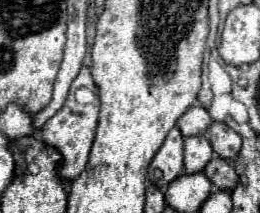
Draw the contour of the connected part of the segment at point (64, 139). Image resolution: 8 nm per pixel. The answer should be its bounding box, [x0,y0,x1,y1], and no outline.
[41,67,99,179]

